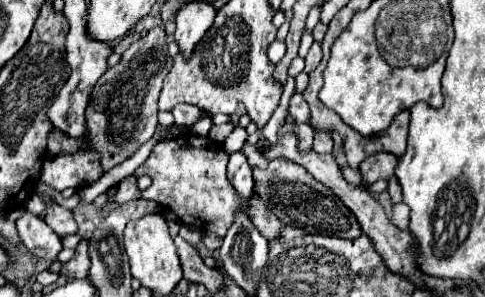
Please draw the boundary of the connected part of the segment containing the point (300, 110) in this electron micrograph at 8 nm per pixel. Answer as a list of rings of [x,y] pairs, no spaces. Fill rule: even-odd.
[[[294,93],[290,97],[290,107],[288,107],[288,113],[298,121],[298,123],[308,123],[308,103],[302,99],[300,93]]]

